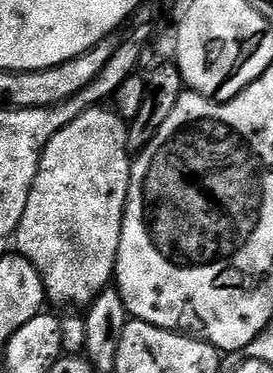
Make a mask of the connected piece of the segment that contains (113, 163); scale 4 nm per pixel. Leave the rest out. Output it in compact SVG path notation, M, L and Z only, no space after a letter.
M95 108L84 112L80 116L76 116L76 120L72 120L72 124L60 128L60 132L56 132L56 136L52 136L52 140L48 140L48 144L44 148L42 159L40 160L38 175L32 184L32 192L28 196L28 208L24 208L24 216L18 225L18 233L16 235L17 253L23 254L34 265L36 272L40 272L40 280L46 289L47 299L51 303L55 302L58 306L70 306L66 308L89 307L90 303L96 300L96 296L100 296L100 292L107 290L111 283L115 281L114 269L116 268L116 260L120 252L122 221L124 220L124 212L126 211L128 188L130 187L132 151L128 144L128 122L113 109L110 109L111 111L106 109L110 108Z

